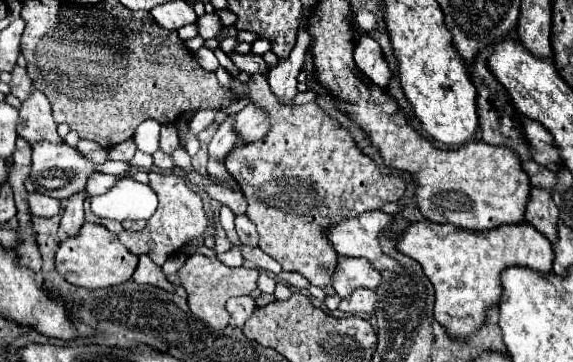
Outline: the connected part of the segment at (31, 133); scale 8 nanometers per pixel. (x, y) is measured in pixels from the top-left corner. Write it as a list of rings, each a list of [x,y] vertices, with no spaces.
[[[33,88],[29,100],[23,102],[19,116],[23,122],[17,126],[17,134],[25,138],[29,144],[43,142],[43,140],[47,142],[61,140],[57,134],[57,124],[51,116],[51,104],[43,92]]]

